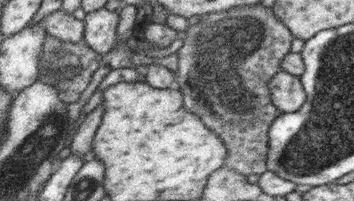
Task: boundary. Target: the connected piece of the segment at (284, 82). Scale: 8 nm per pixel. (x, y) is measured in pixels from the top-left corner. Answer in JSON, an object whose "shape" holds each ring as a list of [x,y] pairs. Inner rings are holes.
{"shape":[[[283,70],[277,72],[267,85],[269,85],[274,106],[282,113],[295,113],[307,101],[301,78],[293,74]]]}

